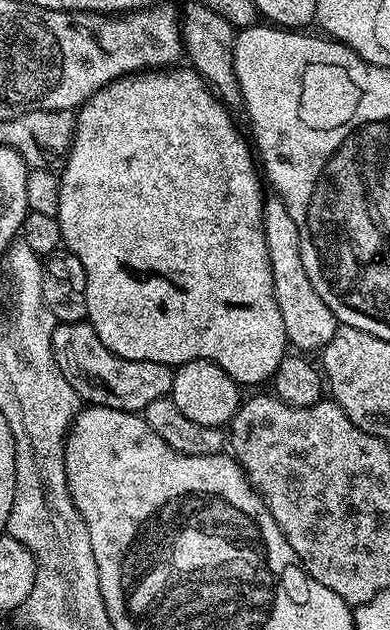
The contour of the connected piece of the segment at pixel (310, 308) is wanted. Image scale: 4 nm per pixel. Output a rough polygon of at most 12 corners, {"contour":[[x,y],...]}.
{"contour":[[280,198],[264,204],[274,296],[293,351],[323,351],[337,320],[314,292]]}

